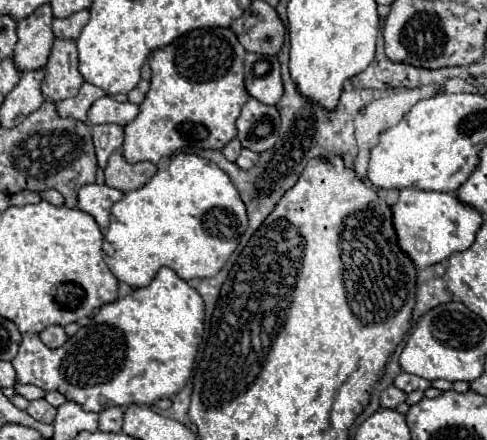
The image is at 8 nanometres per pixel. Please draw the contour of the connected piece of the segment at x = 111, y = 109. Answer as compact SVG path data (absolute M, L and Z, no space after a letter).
M102 96L88 110L90 124L118 124L126 126L138 116L138 106L132 102L116 102L110 96Z

